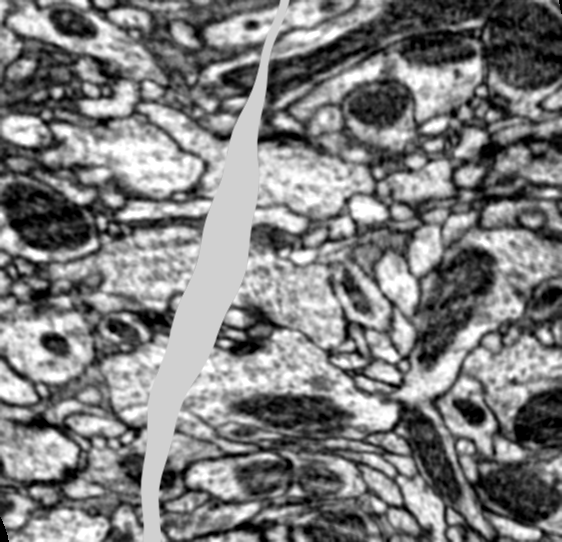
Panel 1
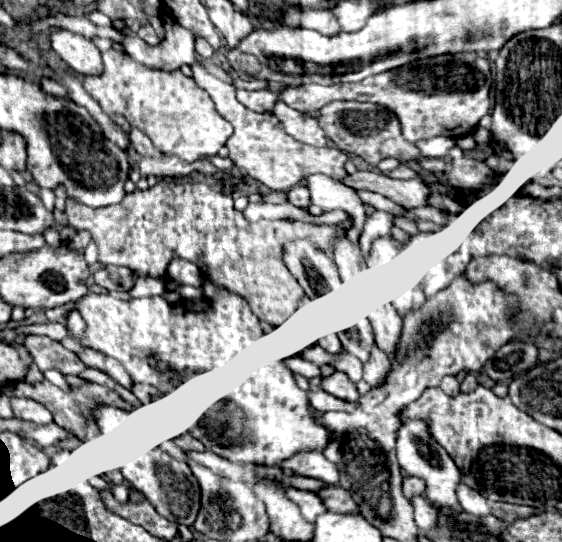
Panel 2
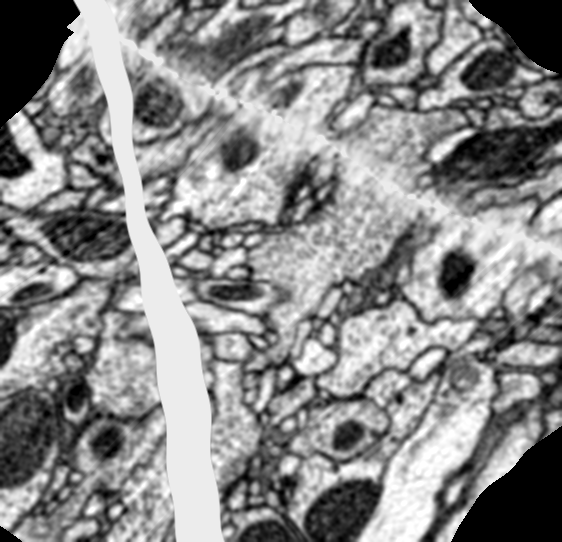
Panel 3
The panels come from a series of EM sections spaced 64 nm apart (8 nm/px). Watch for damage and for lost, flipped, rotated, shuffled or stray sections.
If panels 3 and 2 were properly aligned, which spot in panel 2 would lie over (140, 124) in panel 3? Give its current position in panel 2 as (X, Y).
(247, 513)

